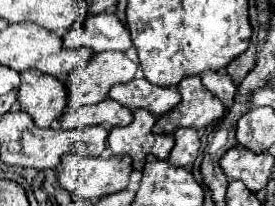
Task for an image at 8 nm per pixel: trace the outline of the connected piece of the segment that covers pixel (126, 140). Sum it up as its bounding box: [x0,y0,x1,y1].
[108,109,154,171]

